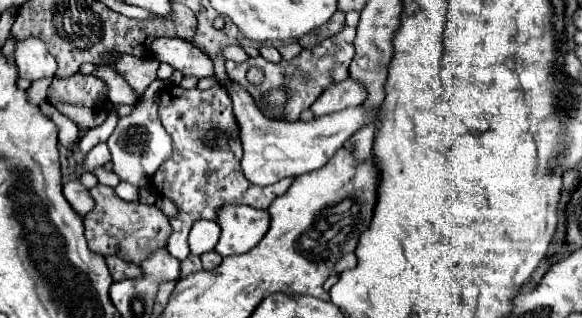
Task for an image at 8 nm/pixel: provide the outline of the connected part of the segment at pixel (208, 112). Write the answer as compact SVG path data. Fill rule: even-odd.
M168 84L160 96L158 116L160 116L162 126L166 128L166 132L172 136L174 148L172 148L172 154L166 160L166 164L162 164L158 168L158 172L154 174L152 186L154 186L156 194L172 200L178 208L178 214L174 218L168 218L172 232L166 242L166 250L174 258L186 260L186 256L190 254L188 232L190 232L190 224L194 224L194 220L200 220L200 218L216 220L216 212L222 204L246 204L246 206L264 210L272 204L272 200L276 196L284 194L286 188L290 186L292 180L280 180L274 186L262 188L262 186L250 184L244 178L244 174L240 172L242 146L240 146L240 140L236 138L238 122L232 114L230 96L228 96L228 92L224 92L222 86L216 84L208 90L198 90L198 88L184 90L174 84ZM210 128L220 130L216 148L206 148L200 142L202 136Z

